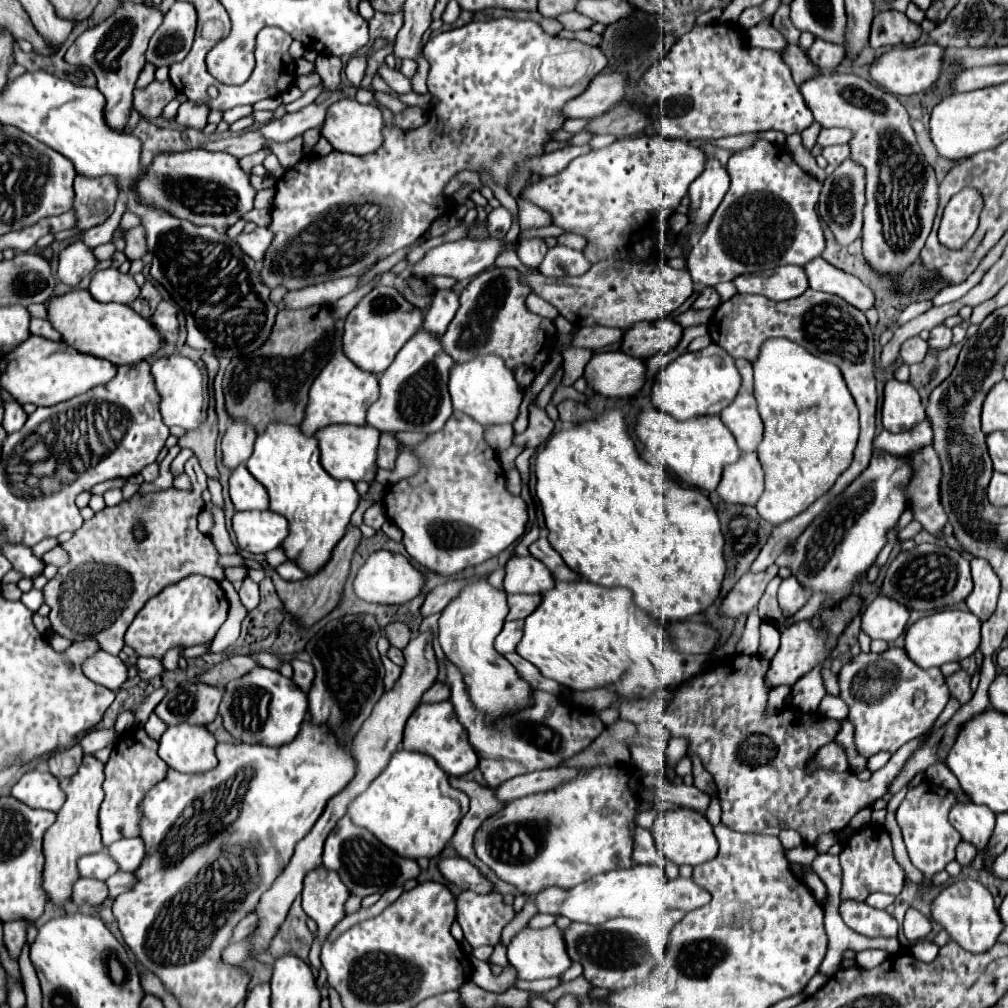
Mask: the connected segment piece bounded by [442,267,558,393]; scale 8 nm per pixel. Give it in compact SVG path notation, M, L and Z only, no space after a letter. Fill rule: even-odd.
M500 267L476 275L460 295L460 307L442 337L442 347L454 363L466 363L482 355L502 357L526 393L534 377L554 353L558 333L550 319L534 315L526 309L524 299L530 295L530 289L518 281L518 275L520 273L516 269Z

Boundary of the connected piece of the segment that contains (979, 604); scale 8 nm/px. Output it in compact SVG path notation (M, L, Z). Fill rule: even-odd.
M974 557L970 561L970 565L972 565L974 591L966 597L966 605L976 617L980 617L980 621L986 621L996 611L1000 581L998 581L998 575L994 573L994 569L988 565L986 559Z

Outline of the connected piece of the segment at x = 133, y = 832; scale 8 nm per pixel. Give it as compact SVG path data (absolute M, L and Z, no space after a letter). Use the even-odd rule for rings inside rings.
M132 729L130 733L120 737L104 767L106 797L100 807L100 829L104 847L112 845L118 839L140 835L140 803L146 797L148 789L152 789L166 777L166 771L168 765L158 757L158 741L148 737L144 729Z

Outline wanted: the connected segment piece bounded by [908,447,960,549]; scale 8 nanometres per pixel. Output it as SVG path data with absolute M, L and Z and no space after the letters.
M926 447L918 455L910 455L910 461L914 477L912 485L908 485L908 505L914 507L914 519L918 519L930 535L944 539L954 549L960 549L954 537L946 537L942 531L948 523L948 515L940 503L940 457L932 447Z

